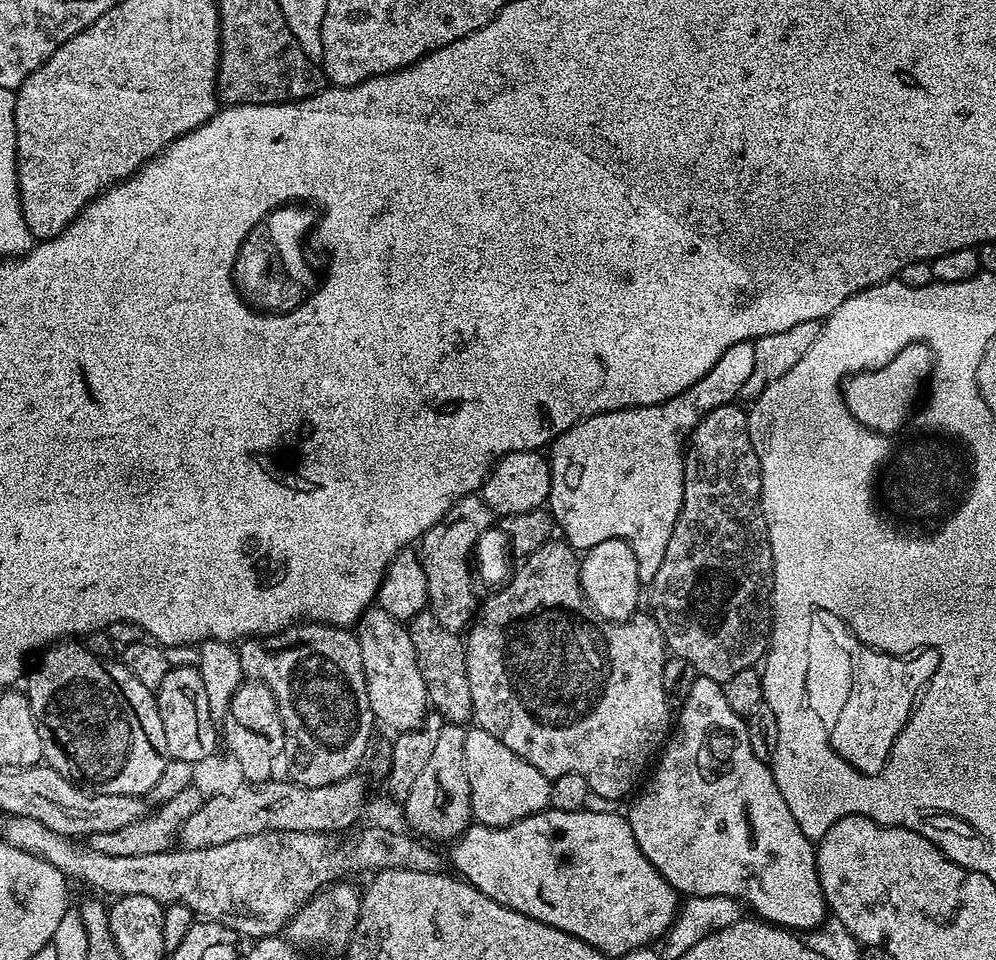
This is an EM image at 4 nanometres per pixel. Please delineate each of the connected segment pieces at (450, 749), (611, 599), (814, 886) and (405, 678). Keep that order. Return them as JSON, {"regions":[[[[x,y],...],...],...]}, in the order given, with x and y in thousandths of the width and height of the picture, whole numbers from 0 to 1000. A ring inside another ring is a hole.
{"regions":[[[[443,753],[437,759],[436,782],[424,801],[424,807],[416,815],[412,827],[404,834],[409,861],[419,872],[430,877],[436,875],[457,876],[475,857],[472,835],[472,815],[468,810],[468,769],[467,755]]],[[[609,563],[589,572],[582,583],[582,614],[590,630],[606,646],[634,646],[640,641],[645,616],[635,570],[627,563]]],[[[700,703],[699,708],[693,715],[693,723],[689,723],[686,733],[682,734],[677,757],[657,793],[657,799],[649,813],[650,817],[651,822],[648,825],[640,824],[638,826],[639,834],[632,840],[631,846],[629,845],[629,853],[633,865],[637,865],[637,873],[645,885],[645,890],[649,890],[649,894],[659,903],[661,910],[665,910],[665,915],[669,915],[669,919],[673,919],[673,923],[678,925],[684,934],[738,933],[744,943],[751,945],[752,942],[759,949],[756,951],[762,957],[785,967],[798,969],[803,973],[821,968],[827,963],[832,948],[831,942],[827,939],[825,923],[821,919],[819,884],[816,876],[811,875],[809,869],[805,869],[805,860],[801,860],[801,856],[797,856],[797,848],[793,848],[793,840],[789,840],[789,831],[785,831],[785,827],[777,815],[774,799],[768,793],[763,792],[761,785],[757,785],[757,781],[753,781],[753,765],[748,747],[733,740],[733,731],[729,731],[727,714],[724,709]]],[[[374,631],[368,633],[364,640],[362,640],[360,646],[355,651],[355,661],[359,669],[359,677],[363,677],[363,694],[365,695],[365,701],[367,702],[367,723],[371,727],[371,740],[374,747],[379,751],[382,750],[390,758],[395,758],[395,764],[401,765],[403,763],[415,763],[418,758],[423,757],[427,753],[426,745],[432,742],[432,734],[430,732],[430,724],[428,723],[428,710],[424,710],[424,701],[420,698],[420,685],[416,685],[416,669],[412,669],[412,660],[409,653],[403,647],[392,644],[392,640],[388,640],[388,635],[384,635],[381,631]]]]}

